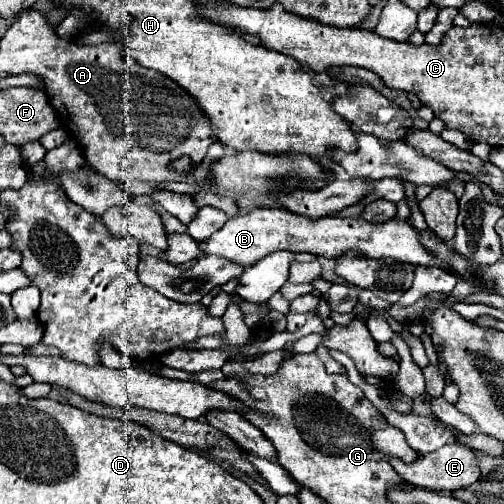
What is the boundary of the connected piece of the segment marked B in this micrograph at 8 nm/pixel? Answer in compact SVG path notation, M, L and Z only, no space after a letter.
M259 207L249 211L247 215L231 217L223 229L219 229L209 241L201 243L203 253L227 257L239 265L251 267L265 255L273 251L293 251L293 253L313 253L317 257L339 259L347 253L355 253L367 259L397 259L409 265L439 265L447 269L441 261L435 261L431 253L423 251L419 245L419 235L409 225L409 221L389 219L385 223L367 223L359 217L323 217L317 221L309 221L305 217L293 215L279 207Z

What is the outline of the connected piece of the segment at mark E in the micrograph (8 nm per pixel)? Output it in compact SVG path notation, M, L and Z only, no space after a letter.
M455 443L455 445L445 445L433 453L427 453L427 455L421 455L417 461L413 461L411 465L399 461L399 459L387 459L393 469L411 485L415 487L421 487L421 489L429 489L429 491L457 491L457 489L467 489L471 483L479 481L481 479L481 467L477 463L477 457L475 457L475 451L473 449L467 449L467 445L461 445L461 443Z

